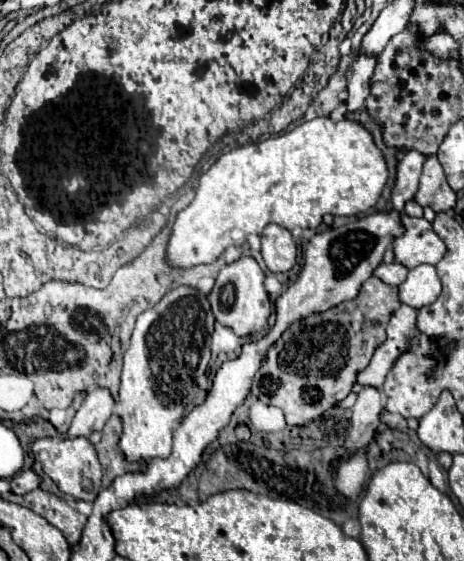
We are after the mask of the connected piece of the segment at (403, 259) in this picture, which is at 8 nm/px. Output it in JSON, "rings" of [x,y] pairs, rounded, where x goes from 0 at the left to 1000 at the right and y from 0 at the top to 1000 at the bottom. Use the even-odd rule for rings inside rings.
{"rings":[[[869,383],[873,419],[856,422],[847,430],[851,465],[873,472],[877,480],[890,480],[907,469],[942,472],[959,455],[959,433],[933,415],[933,405],[920,390],[894,390],[881,383]]]}

